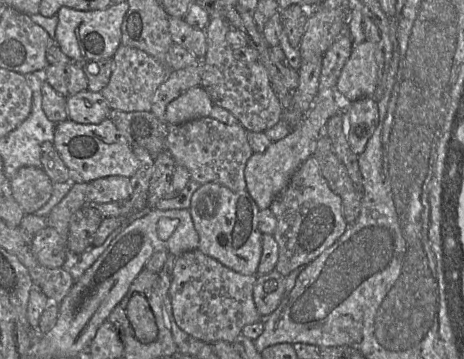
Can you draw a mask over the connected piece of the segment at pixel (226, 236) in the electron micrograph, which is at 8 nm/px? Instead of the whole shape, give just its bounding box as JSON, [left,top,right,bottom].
[189,184,262,275]

